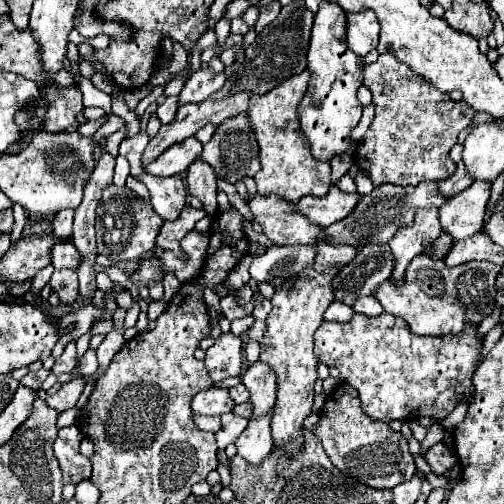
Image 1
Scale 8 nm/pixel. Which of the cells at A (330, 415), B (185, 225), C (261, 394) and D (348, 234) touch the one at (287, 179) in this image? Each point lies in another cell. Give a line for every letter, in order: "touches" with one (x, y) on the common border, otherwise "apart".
A: apart
B: apart
C: apart
D: apart

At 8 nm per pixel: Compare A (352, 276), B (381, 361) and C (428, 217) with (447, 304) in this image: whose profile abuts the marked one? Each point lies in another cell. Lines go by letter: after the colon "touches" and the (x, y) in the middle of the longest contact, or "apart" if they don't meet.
A: touches (378, 286)
B: touches (425, 335)
C: touches (404, 272)

